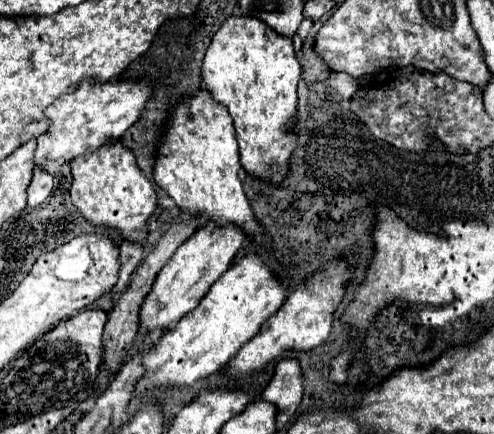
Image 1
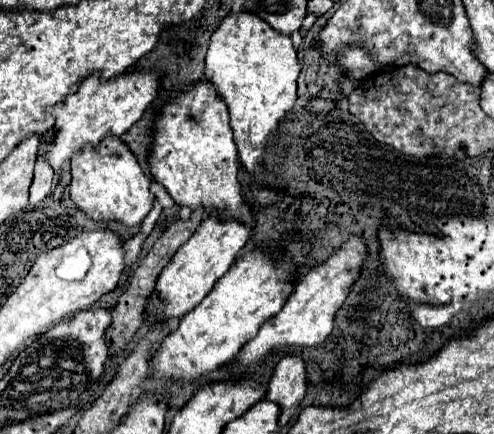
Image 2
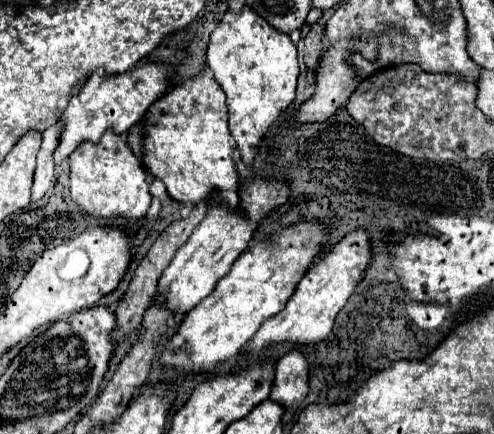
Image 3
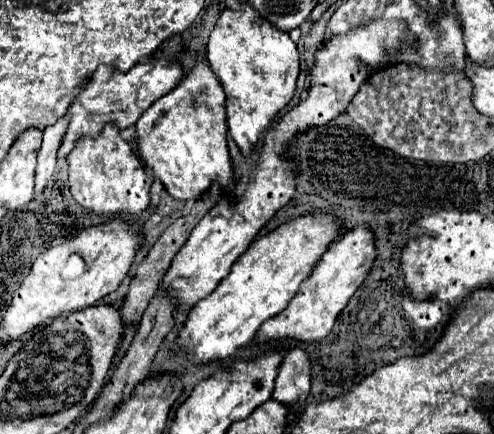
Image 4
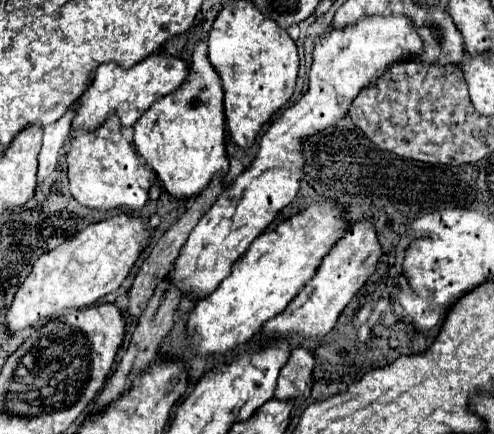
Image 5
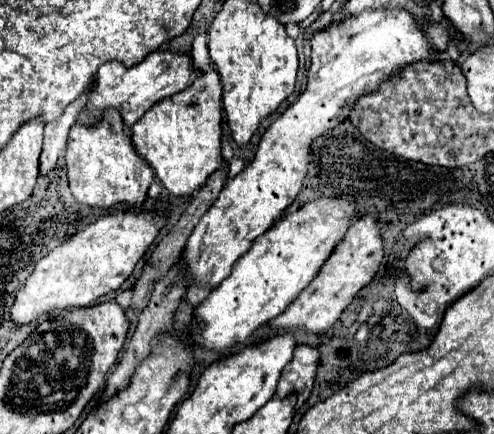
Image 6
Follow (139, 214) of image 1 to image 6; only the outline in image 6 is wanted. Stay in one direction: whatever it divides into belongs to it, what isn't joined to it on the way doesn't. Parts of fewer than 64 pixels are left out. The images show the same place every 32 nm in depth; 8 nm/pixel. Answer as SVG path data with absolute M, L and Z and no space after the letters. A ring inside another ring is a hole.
M104 112L104 120L92 128L74 124L68 134L64 160L72 194L80 204L94 208L110 208L122 202L138 208L146 200L148 186L154 180L152 168L134 150L126 134L126 124L120 120L120 112Z

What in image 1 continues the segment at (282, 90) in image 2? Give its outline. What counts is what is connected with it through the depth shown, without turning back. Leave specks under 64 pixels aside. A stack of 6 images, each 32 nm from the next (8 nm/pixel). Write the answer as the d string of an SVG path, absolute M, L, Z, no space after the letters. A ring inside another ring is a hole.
M230 16L218 32L212 36L212 42L204 56L204 68L202 78L208 92L214 96L216 102L224 104L232 116L236 140L240 148L240 164L242 168L252 174L270 180L274 186L282 180L286 174L288 160L292 156L292 150L296 148L296 134L286 128L286 124L296 114L296 86L300 80L300 64L296 60L292 40L286 36L280 36L274 32L268 24L254 16Z

